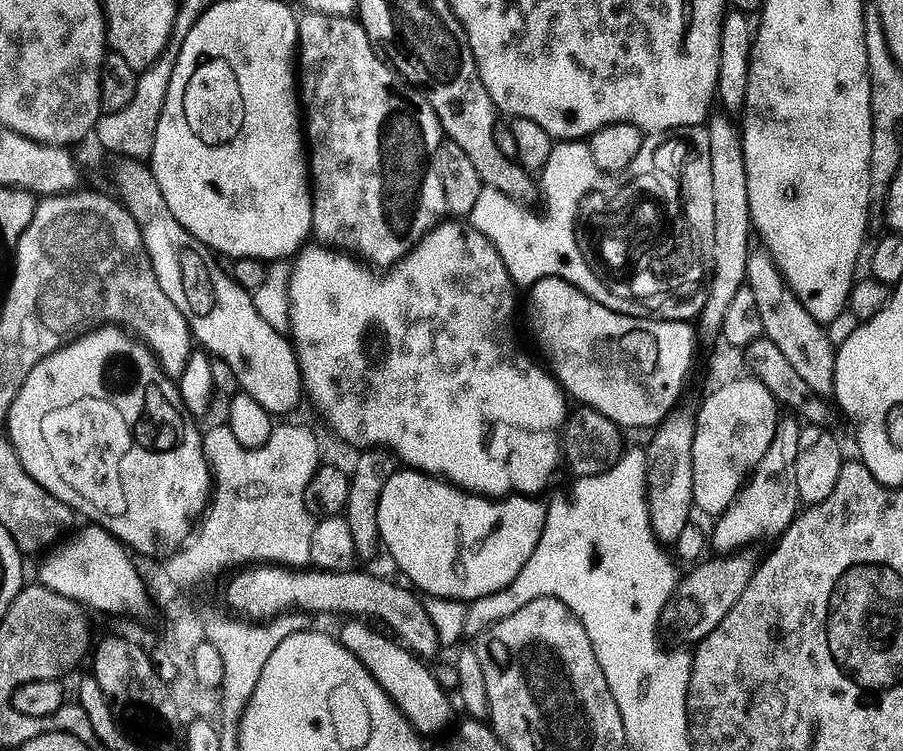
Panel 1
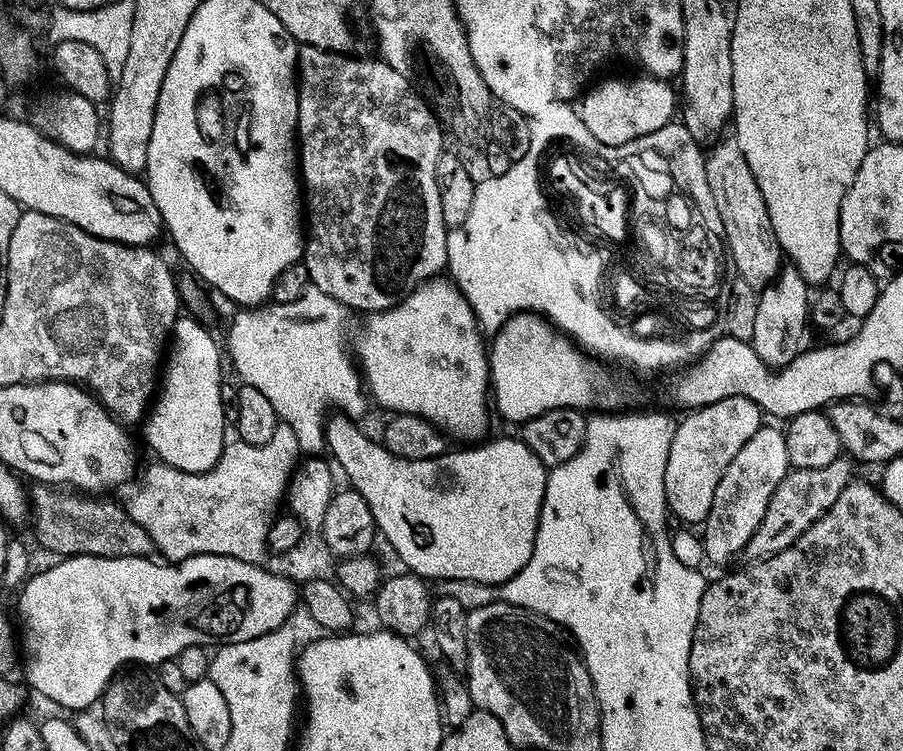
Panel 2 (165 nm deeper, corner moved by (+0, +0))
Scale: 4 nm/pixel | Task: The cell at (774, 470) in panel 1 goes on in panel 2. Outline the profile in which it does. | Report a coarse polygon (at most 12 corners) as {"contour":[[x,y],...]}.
{"contour":[[797,268],[759,293],[752,348],[773,370],[798,358],[810,286]]}

